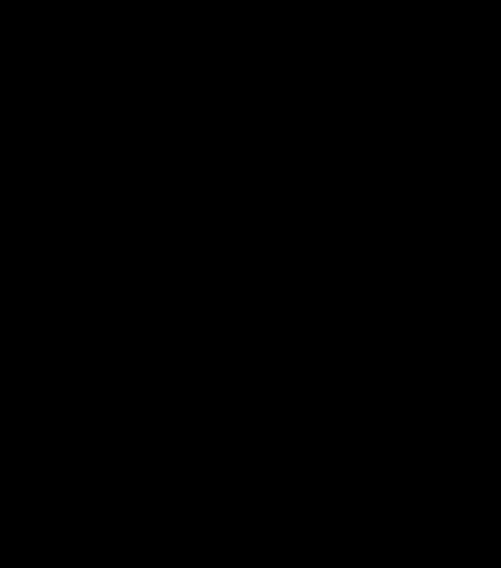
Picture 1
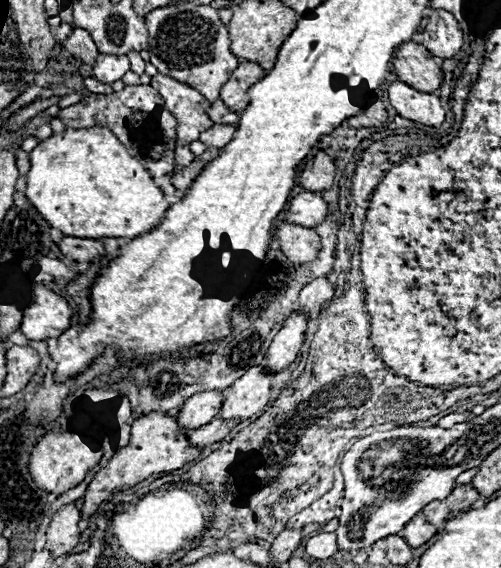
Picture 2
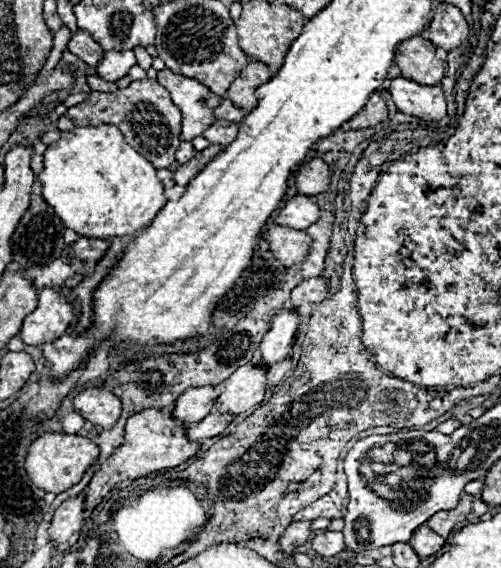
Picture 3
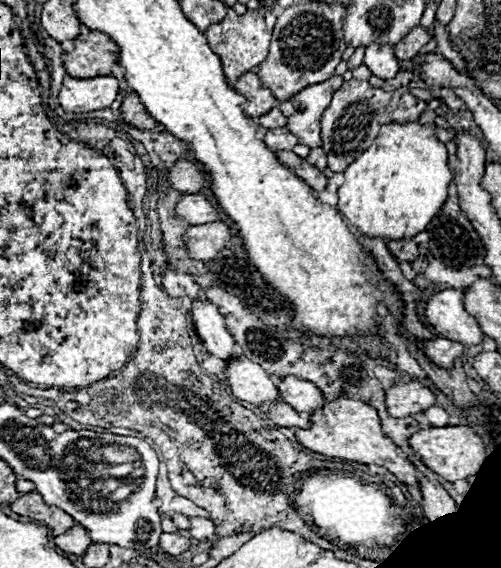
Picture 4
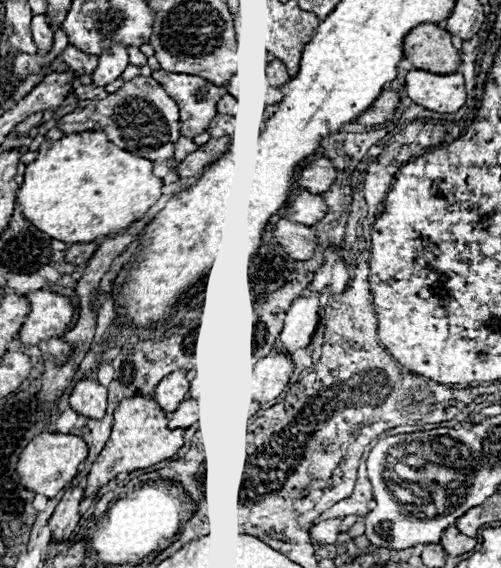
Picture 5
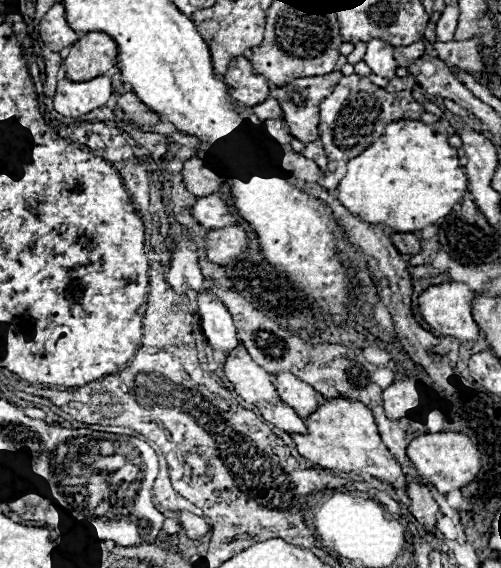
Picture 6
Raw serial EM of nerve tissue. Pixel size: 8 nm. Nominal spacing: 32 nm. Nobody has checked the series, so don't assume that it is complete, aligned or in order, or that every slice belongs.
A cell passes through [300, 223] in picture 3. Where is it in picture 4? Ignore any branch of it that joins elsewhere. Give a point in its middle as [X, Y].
[194, 209]

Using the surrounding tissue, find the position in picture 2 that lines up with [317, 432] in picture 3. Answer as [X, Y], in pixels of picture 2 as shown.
[318, 433]

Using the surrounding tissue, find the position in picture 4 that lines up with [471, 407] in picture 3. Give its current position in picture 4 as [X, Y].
[35, 408]

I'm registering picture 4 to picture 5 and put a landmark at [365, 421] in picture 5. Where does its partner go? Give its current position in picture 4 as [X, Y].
[157, 422]

